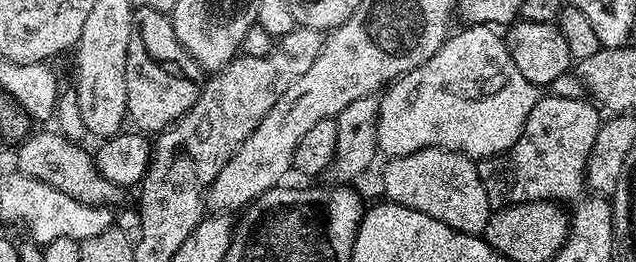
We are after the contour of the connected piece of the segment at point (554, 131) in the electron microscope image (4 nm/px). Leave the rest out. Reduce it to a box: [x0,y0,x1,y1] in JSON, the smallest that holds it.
[477,95,603,206]

